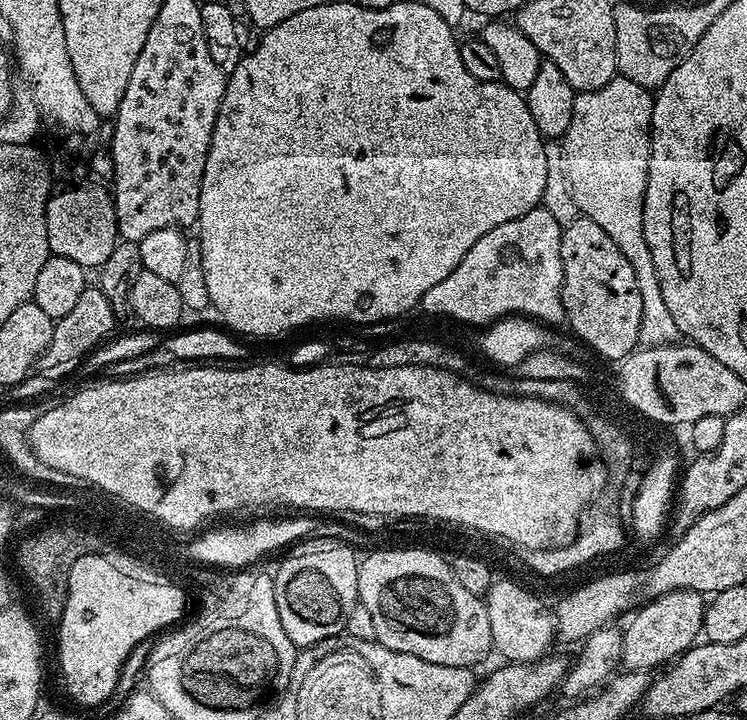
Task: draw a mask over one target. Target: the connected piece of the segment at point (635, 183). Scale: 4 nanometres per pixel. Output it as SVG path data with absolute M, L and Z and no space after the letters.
M618 74L598 90L576 93L573 118L562 137L566 178L570 182L570 194L574 194L577 213L602 226L602 230L613 240L614 246L622 250L626 262L630 262L634 278L638 278L638 294L642 294L642 326L638 326L638 334L640 344L645 348L670 346L679 344L682 340L678 326L674 326L670 310L666 310L666 302L663 301L662 290L658 286L658 274L654 271L654 258L650 258L650 246L646 246L646 234L642 230L642 210L652 153L650 133L653 99L653 93L649 89Z

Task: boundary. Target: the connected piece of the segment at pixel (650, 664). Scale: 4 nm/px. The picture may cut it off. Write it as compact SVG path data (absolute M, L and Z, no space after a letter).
M667 592L656 600L641 603L627 617L628 625L623 625L620 664L630 672L648 672L653 670L652 668L660 670L671 665L682 653L687 652L693 644L701 639L705 607L705 597L698 592Z

